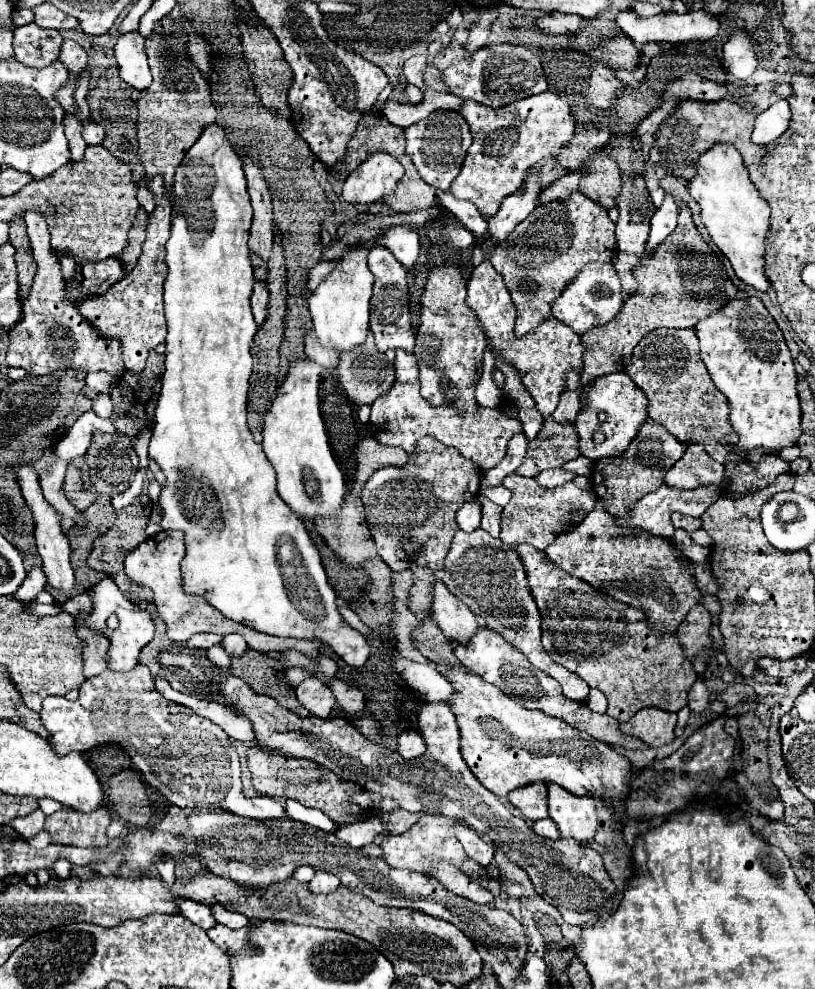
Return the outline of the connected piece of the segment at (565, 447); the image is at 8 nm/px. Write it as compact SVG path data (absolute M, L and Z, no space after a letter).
M550 417L544 419L544 427L540 435L528 441L528 451L524 465L517 474L532 478L550 467L560 467L562 461L570 461L580 457L578 437L574 425L560 425Z

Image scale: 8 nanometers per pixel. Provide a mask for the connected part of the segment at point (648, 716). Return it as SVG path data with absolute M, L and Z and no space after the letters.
M648 707L638 711L628 722L620 723L619 727L626 735L634 735L650 747L659 747L675 739L676 723L676 713Z

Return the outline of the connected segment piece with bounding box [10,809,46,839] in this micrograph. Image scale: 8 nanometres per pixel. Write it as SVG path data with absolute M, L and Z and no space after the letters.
M36 809L28 817L12 819L10 821L10 827L14 827L20 833L20 837L24 837L24 839L28 837L30 839L30 837L38 835L44 829L44 819L46 819L46 815L40 809Z

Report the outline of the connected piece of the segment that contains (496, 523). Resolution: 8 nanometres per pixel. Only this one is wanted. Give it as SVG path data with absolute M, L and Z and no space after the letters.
M482 497L480 499L480 505L482 505L482 529L488 531L492 537L498 537L500 533L500 513L502 513L502 507L498 507L496 503L492 503L490 499Z

